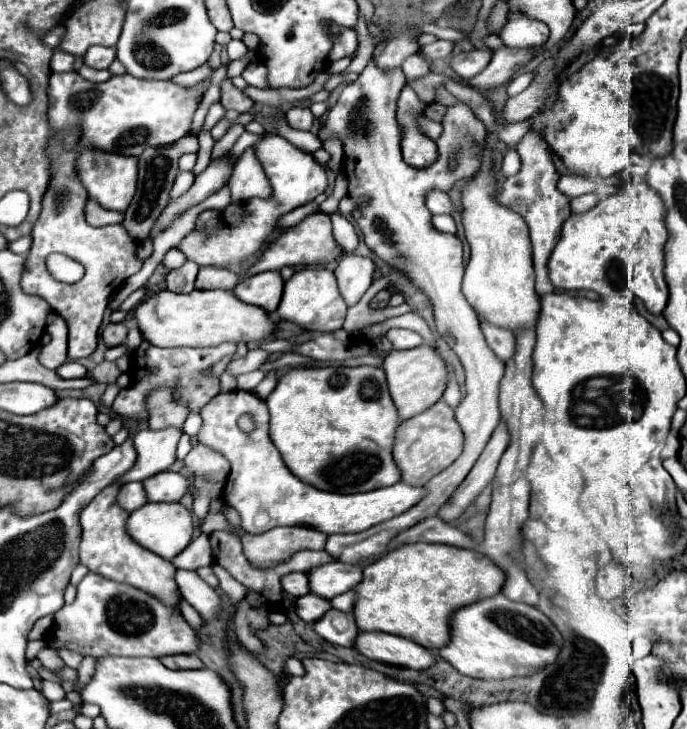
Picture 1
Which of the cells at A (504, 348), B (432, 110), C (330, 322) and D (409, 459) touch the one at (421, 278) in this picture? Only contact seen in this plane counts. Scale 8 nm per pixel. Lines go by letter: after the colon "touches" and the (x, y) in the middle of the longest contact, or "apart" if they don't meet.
A: touches (489, 345)
B: touches (444, 115)
C: apart
D: touches (455, 459)

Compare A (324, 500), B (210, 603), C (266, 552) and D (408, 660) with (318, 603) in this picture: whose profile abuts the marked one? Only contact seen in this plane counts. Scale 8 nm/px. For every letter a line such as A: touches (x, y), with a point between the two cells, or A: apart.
A: apart
B: apart
C: apart
D: apart

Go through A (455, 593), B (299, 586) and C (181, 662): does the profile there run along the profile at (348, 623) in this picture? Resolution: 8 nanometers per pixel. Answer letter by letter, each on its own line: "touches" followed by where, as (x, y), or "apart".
A: touches (355, 621)
B: apart
C: apart

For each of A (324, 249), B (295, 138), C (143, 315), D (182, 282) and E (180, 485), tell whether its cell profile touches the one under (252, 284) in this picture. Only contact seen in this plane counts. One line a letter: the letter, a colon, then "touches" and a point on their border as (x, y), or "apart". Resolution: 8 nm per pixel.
A: touches (260, 272)
B: apart
C: touches (252, 304)
D: apart
E: apart

